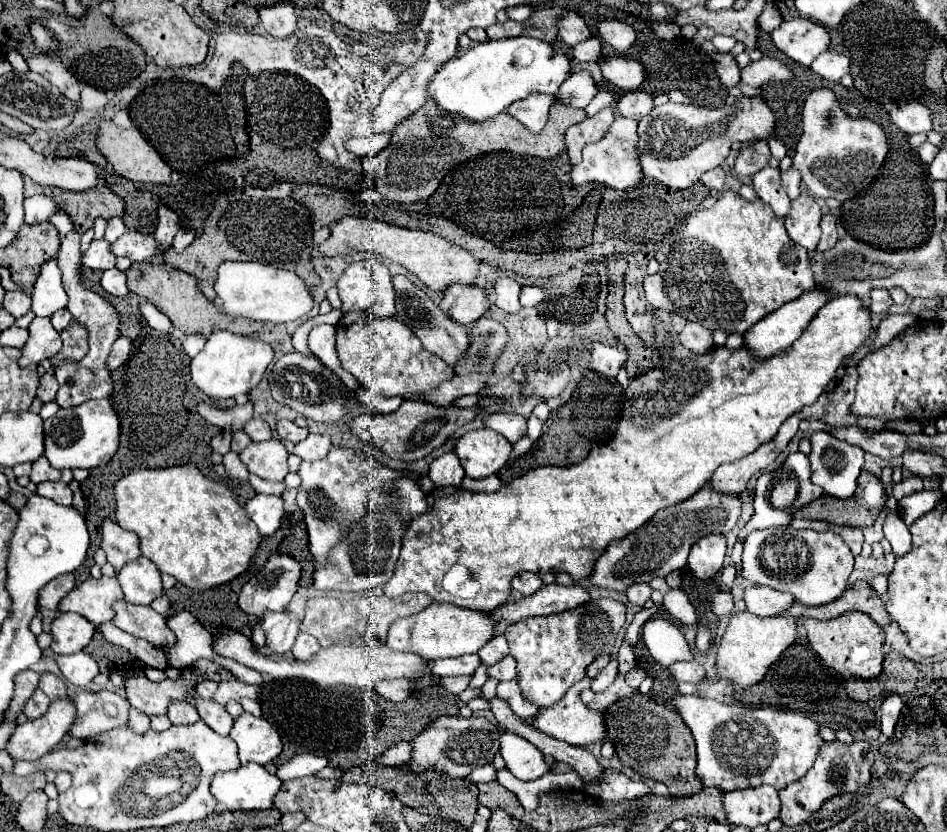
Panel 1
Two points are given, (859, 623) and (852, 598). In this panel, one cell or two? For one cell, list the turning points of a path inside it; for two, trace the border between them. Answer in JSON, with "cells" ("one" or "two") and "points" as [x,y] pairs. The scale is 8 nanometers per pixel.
{"cells":"two","points":[[803,618],[828,621],[849,611],[860,611],[868,614],[876,624],[882,627]]}

